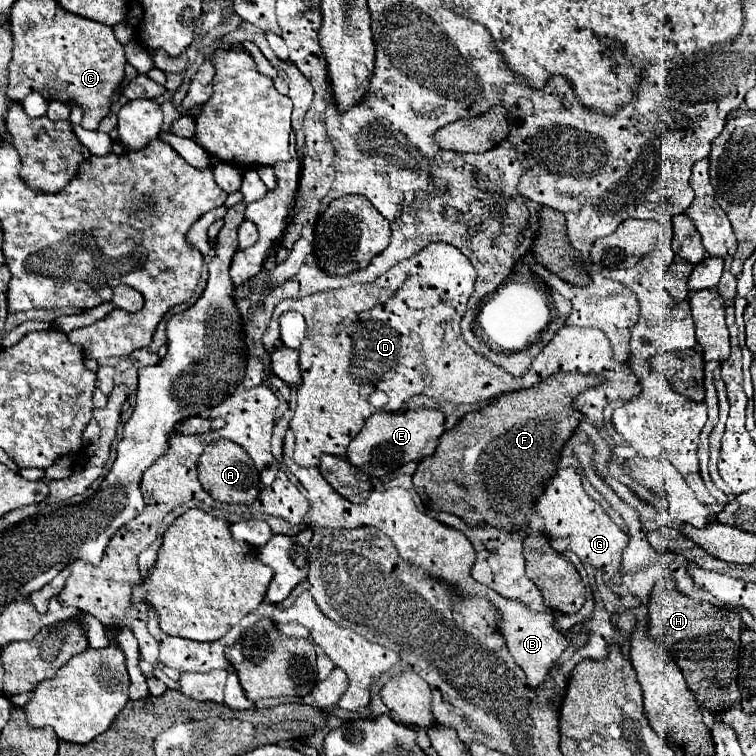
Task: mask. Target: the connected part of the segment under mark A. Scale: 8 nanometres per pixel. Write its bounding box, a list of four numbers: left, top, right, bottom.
[199,440,261,506]

